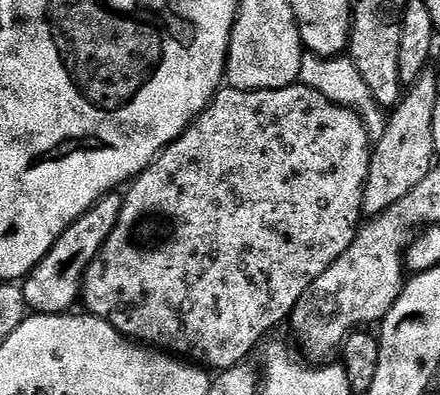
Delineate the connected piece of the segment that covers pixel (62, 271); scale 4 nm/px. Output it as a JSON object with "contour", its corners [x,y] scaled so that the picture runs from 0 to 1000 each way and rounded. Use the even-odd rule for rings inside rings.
{"contour":[[[270,486],[241,491],[193,537],[120,618],[116,635],[80,671],[77,684],[50,706],[52,747],[64,787],[84,795],[148,795],[173,782],[189,742],[189,701],[198,696],[202,668],[223,653],[234,620],[261,577],[275,547],[282,494]],[[173,765],[173,775],[170,775]]]}

